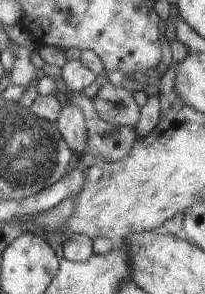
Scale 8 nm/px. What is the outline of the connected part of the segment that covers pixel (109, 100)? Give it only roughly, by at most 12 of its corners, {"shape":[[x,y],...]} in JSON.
{"shape":[[109,82],[91,103],[110,125],[135,128],[132,93]]}

